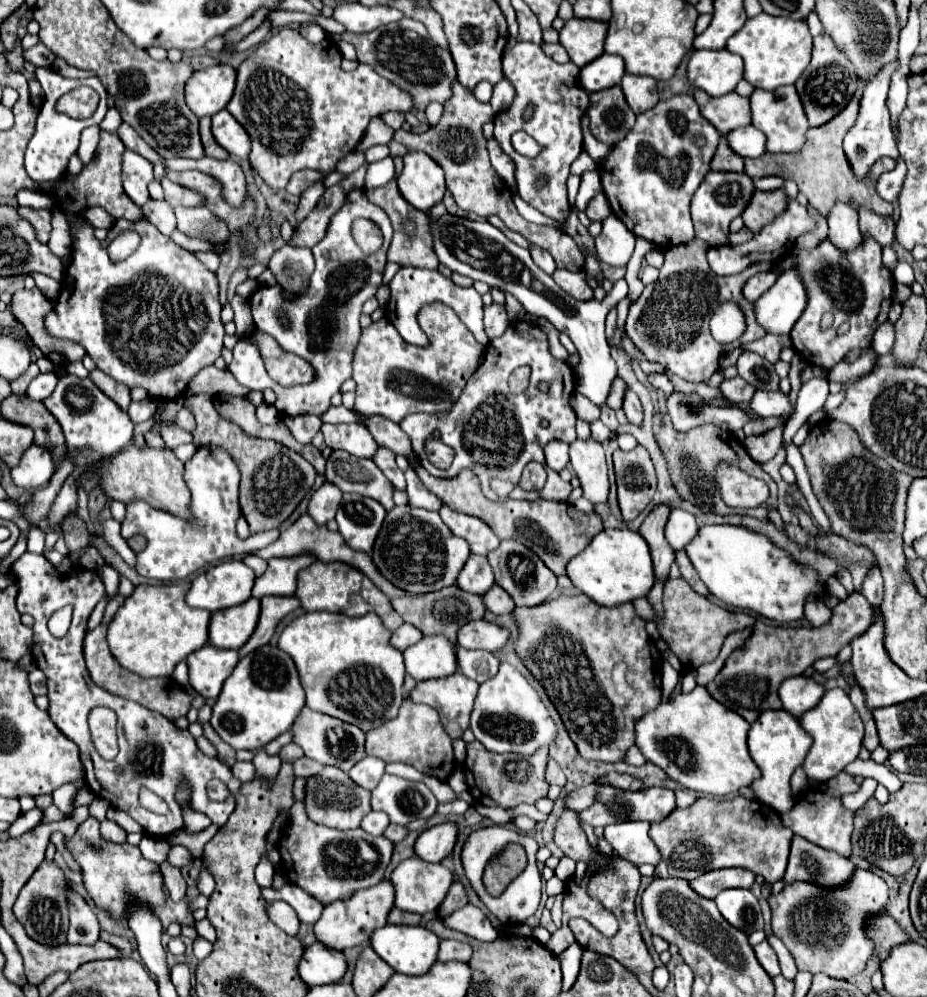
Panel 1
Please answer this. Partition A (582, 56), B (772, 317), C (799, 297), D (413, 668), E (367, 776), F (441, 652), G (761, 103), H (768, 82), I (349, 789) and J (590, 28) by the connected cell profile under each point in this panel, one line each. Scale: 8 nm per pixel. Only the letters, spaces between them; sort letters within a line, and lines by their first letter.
A J
B C
D F
E
G
H
I

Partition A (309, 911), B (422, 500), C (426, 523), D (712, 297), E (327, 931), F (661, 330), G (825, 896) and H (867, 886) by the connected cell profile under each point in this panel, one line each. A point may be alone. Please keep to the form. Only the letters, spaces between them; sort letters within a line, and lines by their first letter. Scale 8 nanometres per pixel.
A
B
C
D F
E
G H

